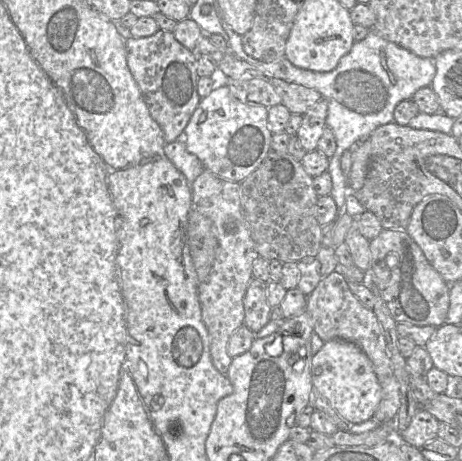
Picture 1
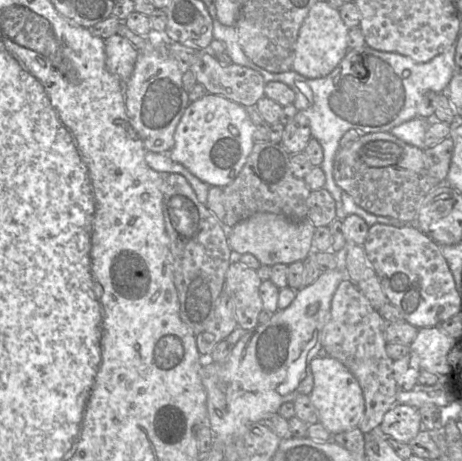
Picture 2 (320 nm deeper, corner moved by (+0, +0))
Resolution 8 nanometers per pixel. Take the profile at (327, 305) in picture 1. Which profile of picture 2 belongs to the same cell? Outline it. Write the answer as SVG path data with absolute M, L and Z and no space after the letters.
M343 279L331 301L329 320L322 331L322 347L327 355L341 362L358 381L365 411L358 428L362 433L378 433L385 413L396 403L398 386L393 375L393 361L386 353L385 320L349 279Z

